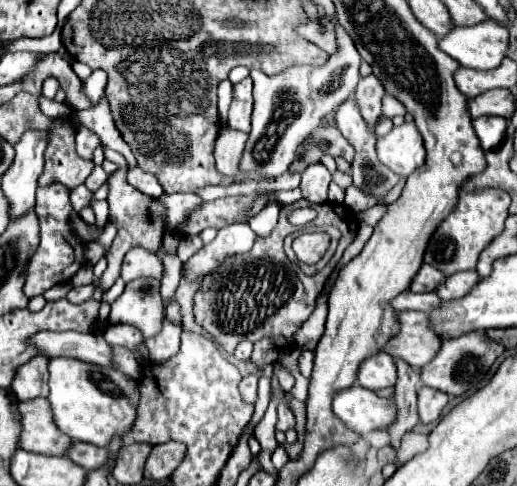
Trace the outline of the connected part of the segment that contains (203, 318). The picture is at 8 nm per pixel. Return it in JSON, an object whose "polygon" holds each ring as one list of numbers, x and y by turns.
{"polygon":[[301,202,285,206,279,214,275,230,267,238,257,238,249,252,227,258,217,268,217,272,207,274,203,278,201,288,193,296,195,322,227,354,233,354,235,346,245,338,251,342,259,342,267,336,275,342,277,350,293,346,295,332,313,312,315,298,321,294,327,274,333,270,333,262,329,262,323,270,315,272,313,276,305,276,301,268,283,254,283,238,289,234,287,214,297,206,301,206]]}

